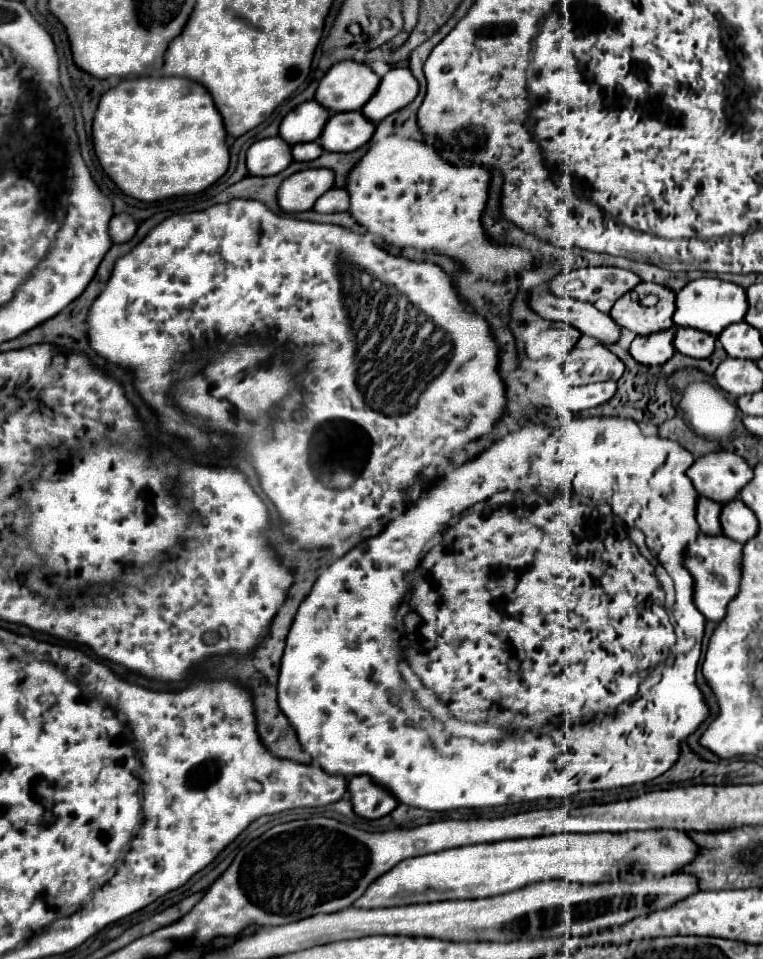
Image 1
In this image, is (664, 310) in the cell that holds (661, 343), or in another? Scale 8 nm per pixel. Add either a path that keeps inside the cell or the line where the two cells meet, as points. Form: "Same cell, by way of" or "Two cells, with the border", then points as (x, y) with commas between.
Two cells, with the border (635, 335), (649, 336), (655, 334), (656, 332), (668, 331), (672, 328), (675, 328)

